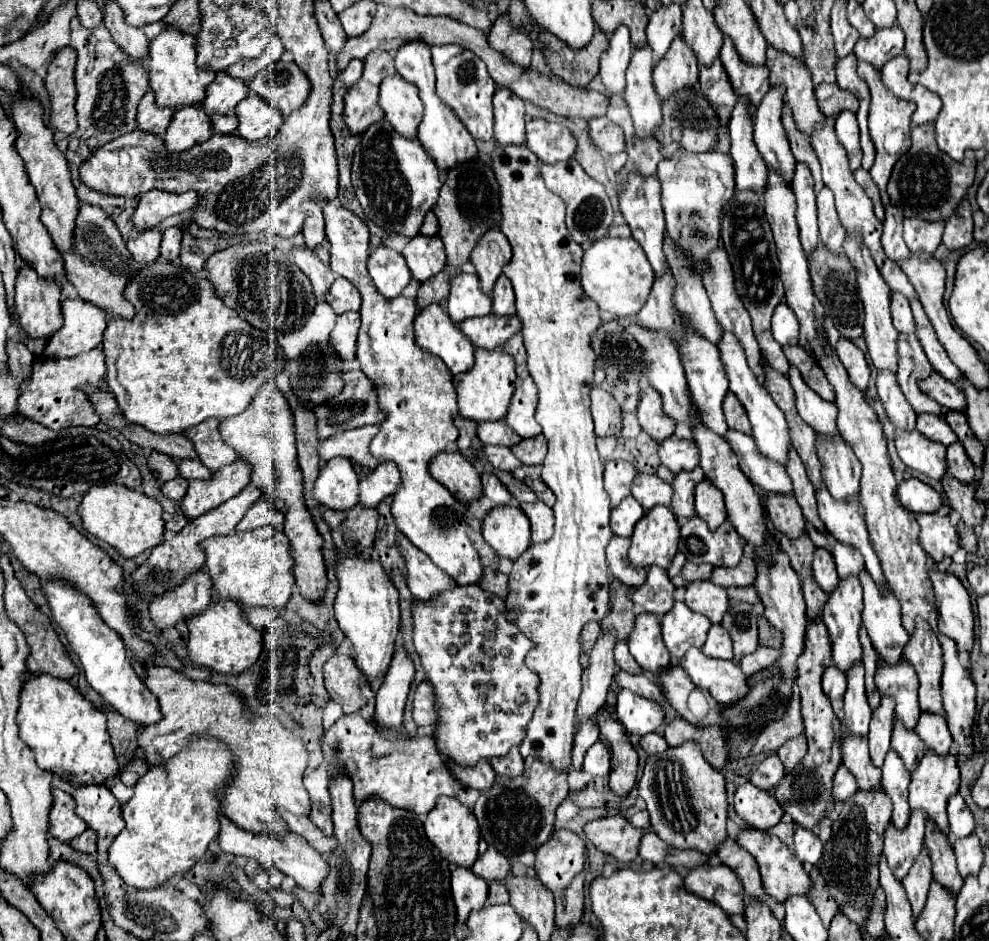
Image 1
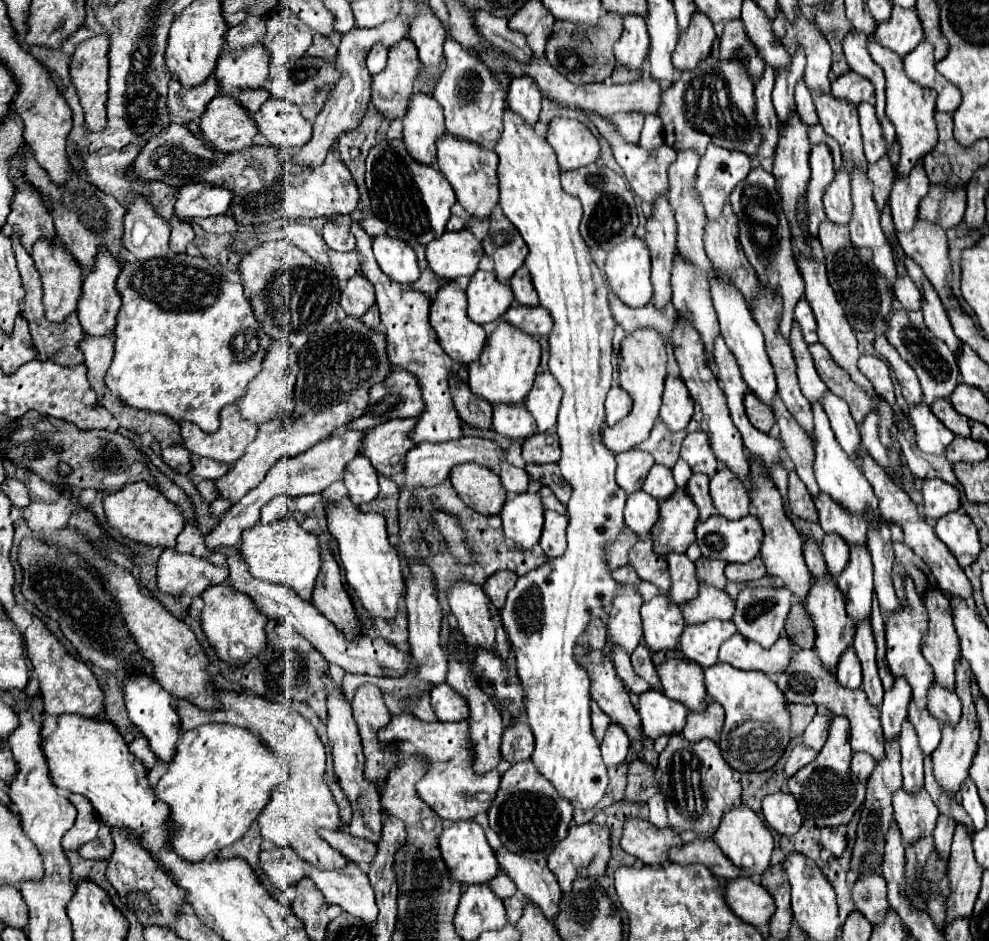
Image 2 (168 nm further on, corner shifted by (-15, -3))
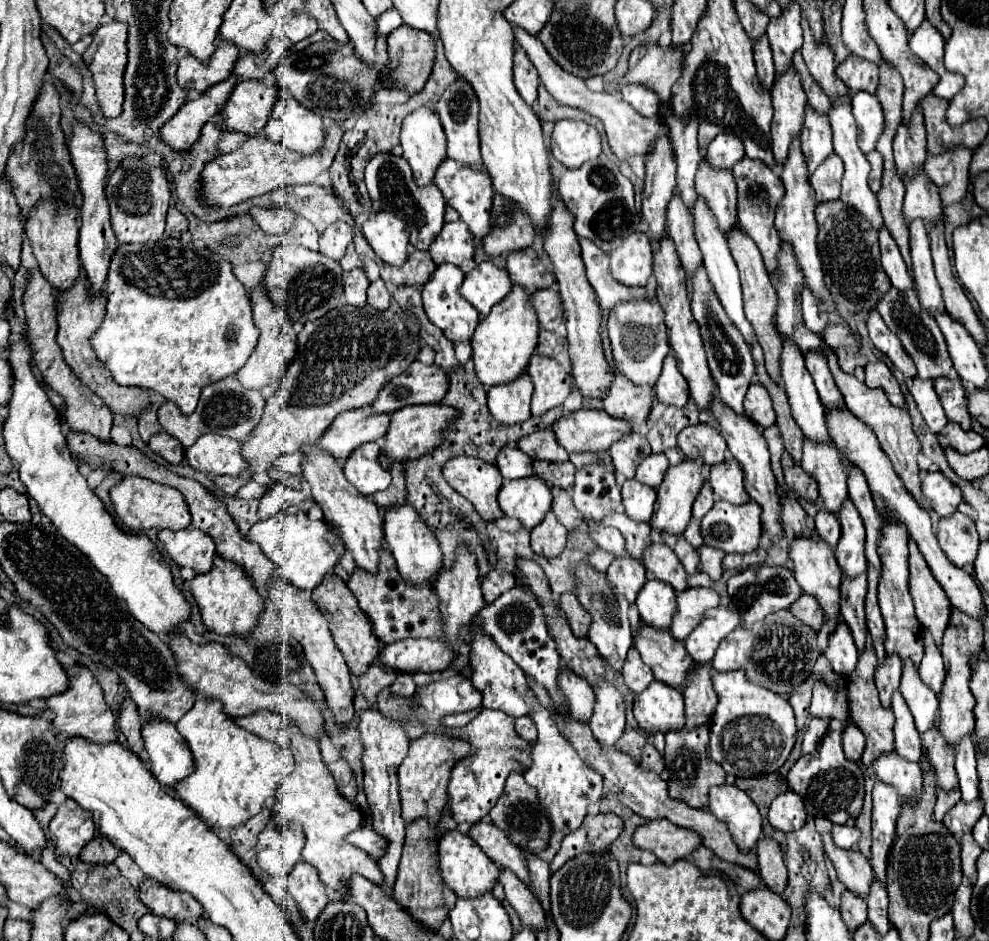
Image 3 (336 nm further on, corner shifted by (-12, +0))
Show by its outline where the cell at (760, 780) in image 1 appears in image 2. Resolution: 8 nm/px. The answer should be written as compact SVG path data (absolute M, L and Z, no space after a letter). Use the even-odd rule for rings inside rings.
M798 743L798 745L792 749L792 753L790 753L790 757L788 757L786 765L784 765L784 779L790 779L792 775L796 775L798 769L802 769L804 765L808 765L808 763L814 761L814 759L816 759L816 753L806 751L806 747Z

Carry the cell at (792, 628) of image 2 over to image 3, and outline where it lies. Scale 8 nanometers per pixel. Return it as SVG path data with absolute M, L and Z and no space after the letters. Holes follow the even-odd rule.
M803 594L803 596L791 606L791 612L793 612L799 620L803 620L805 624L813 626L815 630L819 630L819 628L823 626L825 612L823 612L823 608L821 608L821 604L817 602L815 596Z

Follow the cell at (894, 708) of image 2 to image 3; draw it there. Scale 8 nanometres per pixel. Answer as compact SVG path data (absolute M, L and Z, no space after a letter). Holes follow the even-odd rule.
M897 654L885 656L883 664L877 666L875 670L875 684L879 690L881 704L891 706L891 694L899 688L901 680L901 658Z

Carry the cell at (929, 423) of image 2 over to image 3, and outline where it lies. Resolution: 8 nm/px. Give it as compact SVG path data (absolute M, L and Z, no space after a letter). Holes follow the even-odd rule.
M907 378L907 388L913 394L917 408L921 410L921 416L925 418L927 426L937 434L945 424L947 416L943 412L943 406L939 402L939 396L933 388L933 380L921 380L921 378Z

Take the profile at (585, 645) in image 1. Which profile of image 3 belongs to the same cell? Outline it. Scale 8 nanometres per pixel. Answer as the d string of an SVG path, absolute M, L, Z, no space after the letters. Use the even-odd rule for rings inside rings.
M571 592L561 594L559 604L561 604L561 610L565 612L565 616L569 620L569 626L573 630L573 634L577 638L585 638L587 630L589 630L589 624L591 624L591 616L581 608L575 594L571 594Z

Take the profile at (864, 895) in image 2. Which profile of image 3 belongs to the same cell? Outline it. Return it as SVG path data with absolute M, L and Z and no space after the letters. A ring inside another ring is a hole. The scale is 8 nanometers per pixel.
M823 832L823 844L825 854L831 858L837 870L837 878L845 884L845 888L861 894L861 898L867 898L869 884L873 882L873 868L869 864L869 858L865 858L859 850L837 848L831 832Z

